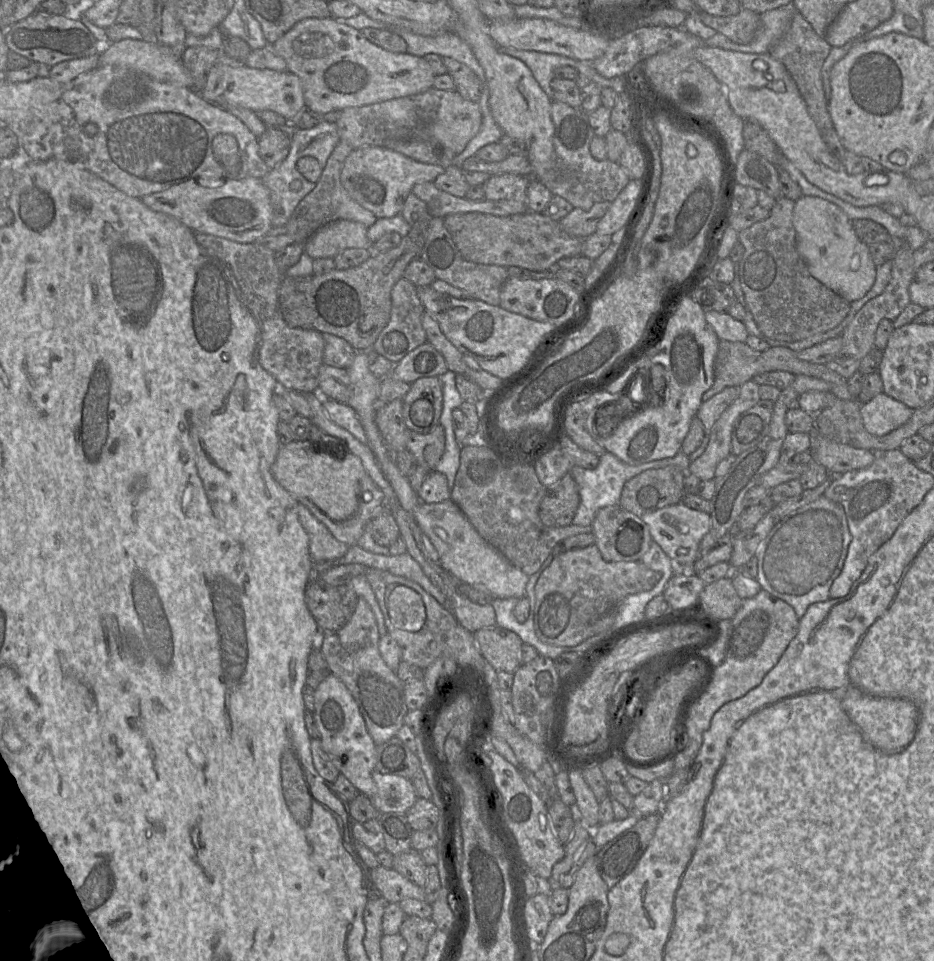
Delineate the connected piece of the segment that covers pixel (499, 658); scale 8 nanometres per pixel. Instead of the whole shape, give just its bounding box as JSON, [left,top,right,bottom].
[473,625,523,673]

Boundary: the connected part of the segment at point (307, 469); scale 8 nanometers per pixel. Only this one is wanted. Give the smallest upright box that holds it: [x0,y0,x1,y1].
[271,439,385,546]

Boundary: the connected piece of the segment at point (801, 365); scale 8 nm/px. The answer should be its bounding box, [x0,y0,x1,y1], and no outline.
[702,340,854,402]

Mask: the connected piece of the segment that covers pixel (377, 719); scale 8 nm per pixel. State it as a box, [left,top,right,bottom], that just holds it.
[315,597,408,746]

